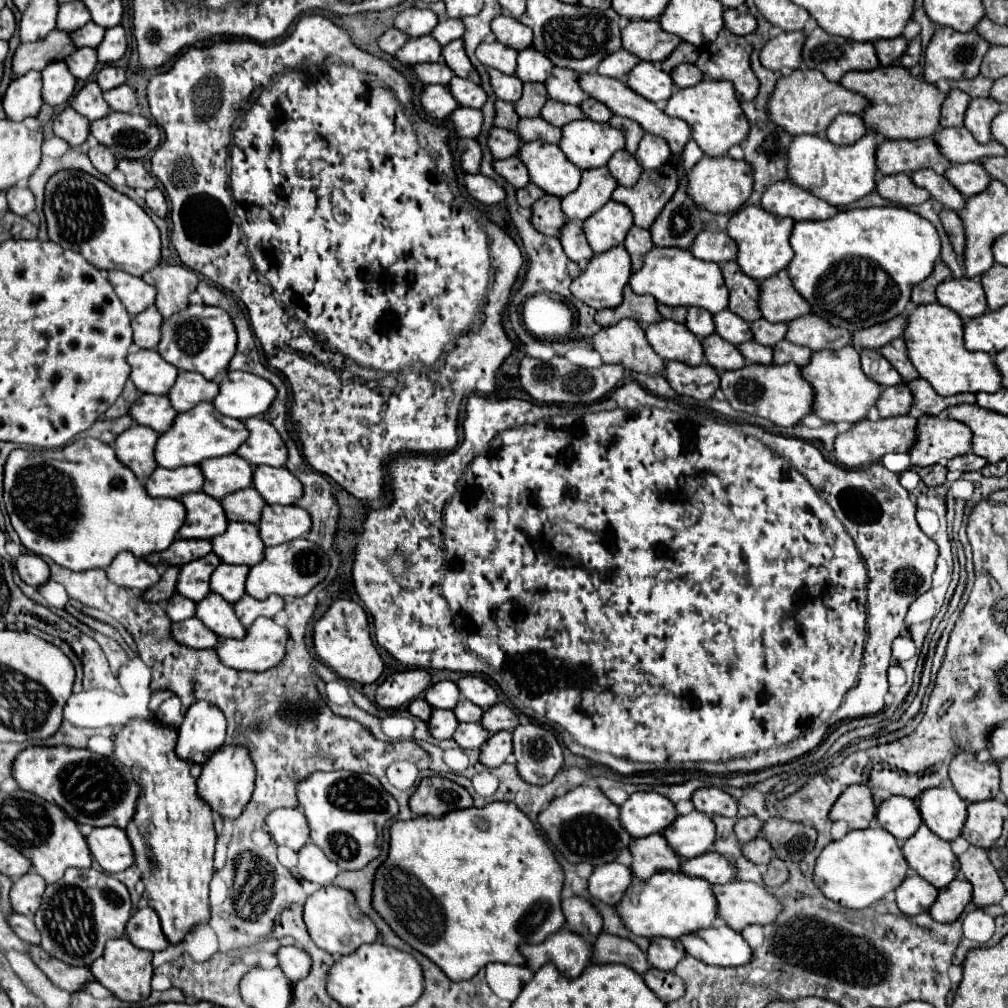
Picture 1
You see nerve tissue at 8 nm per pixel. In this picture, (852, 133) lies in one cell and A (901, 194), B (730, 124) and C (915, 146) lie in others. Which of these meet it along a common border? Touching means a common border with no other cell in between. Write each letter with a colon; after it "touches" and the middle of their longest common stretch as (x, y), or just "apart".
A: apart
B: apart
C: apart

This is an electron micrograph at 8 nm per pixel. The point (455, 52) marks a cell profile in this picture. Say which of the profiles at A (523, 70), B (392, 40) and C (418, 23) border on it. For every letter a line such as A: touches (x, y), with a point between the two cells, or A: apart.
A: apart
B: apart
C: apart

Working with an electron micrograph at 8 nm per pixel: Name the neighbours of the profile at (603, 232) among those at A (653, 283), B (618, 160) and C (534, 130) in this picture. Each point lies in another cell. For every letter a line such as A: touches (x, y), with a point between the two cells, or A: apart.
A: apart
B: apart
C: apart

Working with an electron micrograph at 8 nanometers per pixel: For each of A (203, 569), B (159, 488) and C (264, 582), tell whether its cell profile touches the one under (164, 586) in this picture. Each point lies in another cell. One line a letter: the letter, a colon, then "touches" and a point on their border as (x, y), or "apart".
A: touches (177, 579)
B: apart
C: apart

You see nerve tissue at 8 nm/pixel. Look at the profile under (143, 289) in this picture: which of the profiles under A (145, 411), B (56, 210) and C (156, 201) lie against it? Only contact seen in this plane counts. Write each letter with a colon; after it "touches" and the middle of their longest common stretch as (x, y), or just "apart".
A: apart
B: touches (125, 272)
C: apart

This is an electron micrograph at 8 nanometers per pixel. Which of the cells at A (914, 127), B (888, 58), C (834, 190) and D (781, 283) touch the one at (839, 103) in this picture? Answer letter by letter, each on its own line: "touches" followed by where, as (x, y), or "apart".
A: touches (858, 93)
B: apart
C: touches (808, 134)
D: apart

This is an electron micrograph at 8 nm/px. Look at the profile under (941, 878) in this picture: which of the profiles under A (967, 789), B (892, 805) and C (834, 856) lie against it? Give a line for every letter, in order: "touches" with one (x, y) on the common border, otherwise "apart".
A: apart
B: touches (912, 834)
C: touches (903, 855)

